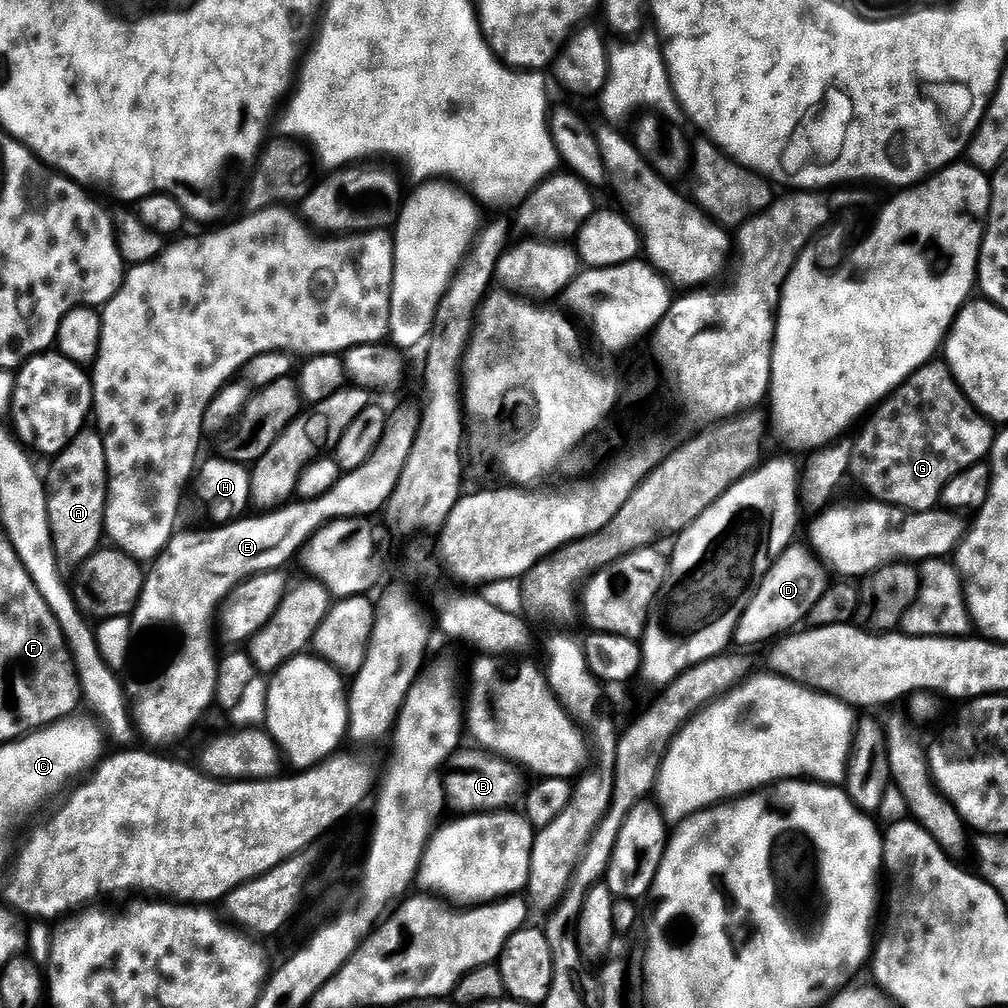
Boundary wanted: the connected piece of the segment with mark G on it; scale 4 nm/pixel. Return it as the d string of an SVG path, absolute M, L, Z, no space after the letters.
M944 362L920 367L901 388L896 389L871 413L864 426L852 446L851 479L856 479L868 491L867 495L871 499L890 504L905 513L933 511L940 504L940 495L946 490L950 478L989 459L994 439L993 421L983 416L968 401L968 395L957 382L956 375Z

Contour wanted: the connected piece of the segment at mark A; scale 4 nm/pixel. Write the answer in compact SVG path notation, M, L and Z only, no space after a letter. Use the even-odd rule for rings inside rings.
M96 430L79 432L51 464L48 476L46 472L46 491L56 562L61 569L76 570L98 551L106 536L104 511L108 501L108 467L103 436Z

